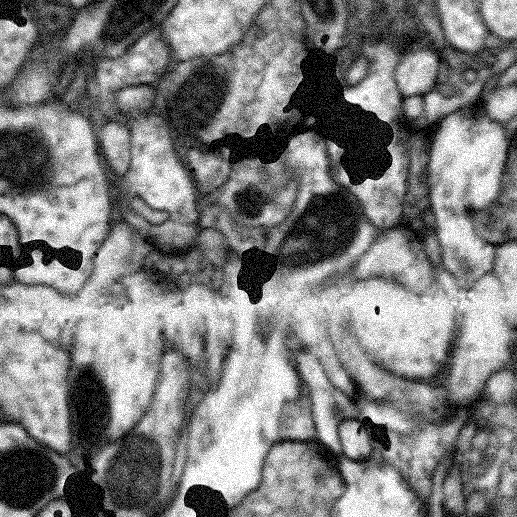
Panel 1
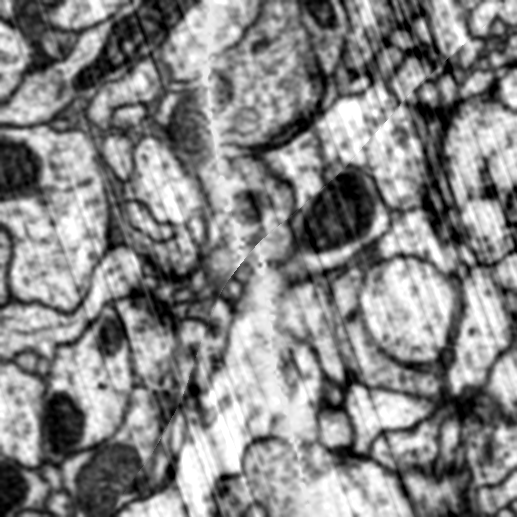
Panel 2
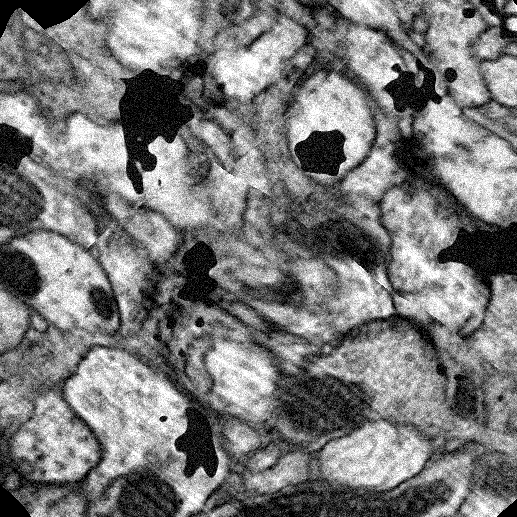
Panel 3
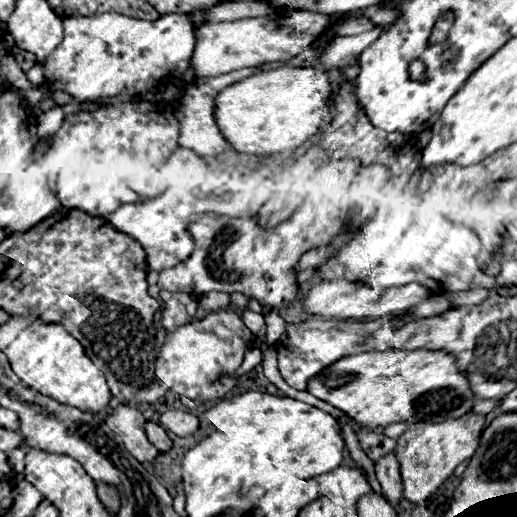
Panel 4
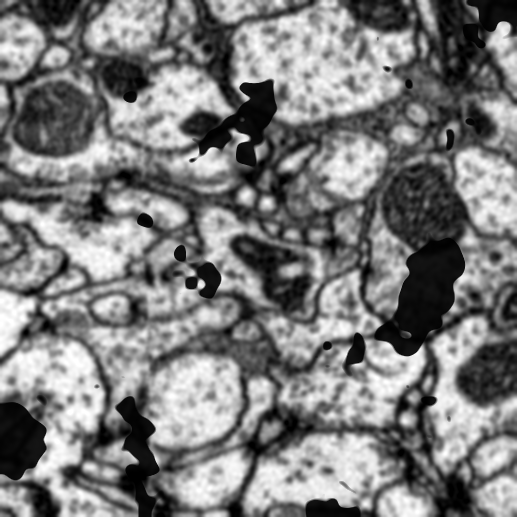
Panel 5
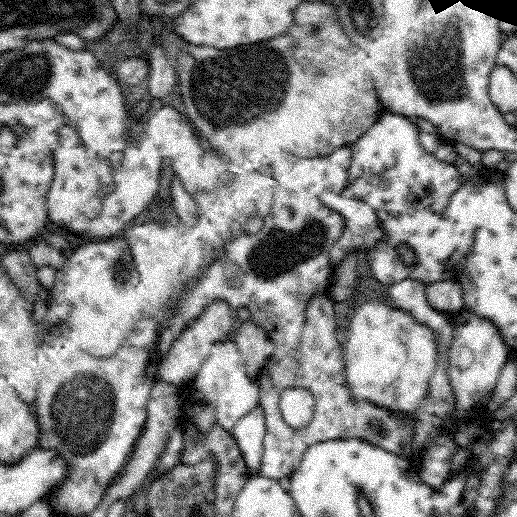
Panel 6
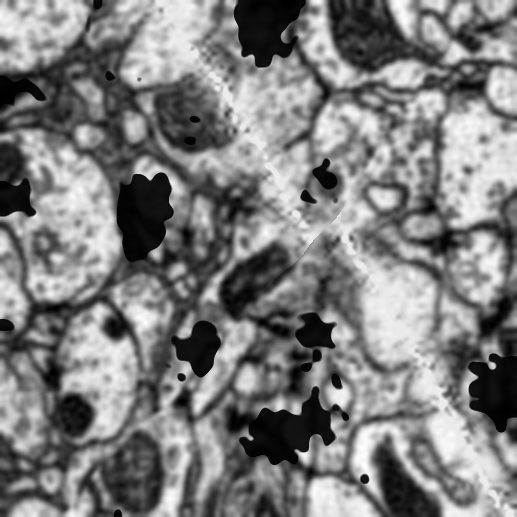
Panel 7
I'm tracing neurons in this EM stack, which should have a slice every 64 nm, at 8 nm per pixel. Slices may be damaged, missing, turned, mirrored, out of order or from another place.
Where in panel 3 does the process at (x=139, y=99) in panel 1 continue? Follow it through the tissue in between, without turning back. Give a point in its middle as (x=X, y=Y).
(x=265, y=457)

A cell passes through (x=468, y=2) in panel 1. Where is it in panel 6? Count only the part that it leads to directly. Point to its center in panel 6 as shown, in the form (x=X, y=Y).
(x=503, y=89)

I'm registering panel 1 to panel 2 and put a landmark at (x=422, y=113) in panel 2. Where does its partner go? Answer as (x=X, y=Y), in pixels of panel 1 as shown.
(x=407, y=129)

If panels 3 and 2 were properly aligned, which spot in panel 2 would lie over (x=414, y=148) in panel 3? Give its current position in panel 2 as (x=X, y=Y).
(x=453, y=226)

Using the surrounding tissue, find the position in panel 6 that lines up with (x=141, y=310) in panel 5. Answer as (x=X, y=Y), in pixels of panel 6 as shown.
(x=299, y=380)

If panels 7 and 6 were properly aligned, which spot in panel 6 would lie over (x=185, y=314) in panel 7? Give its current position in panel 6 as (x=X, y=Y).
(x=209, y=263)

